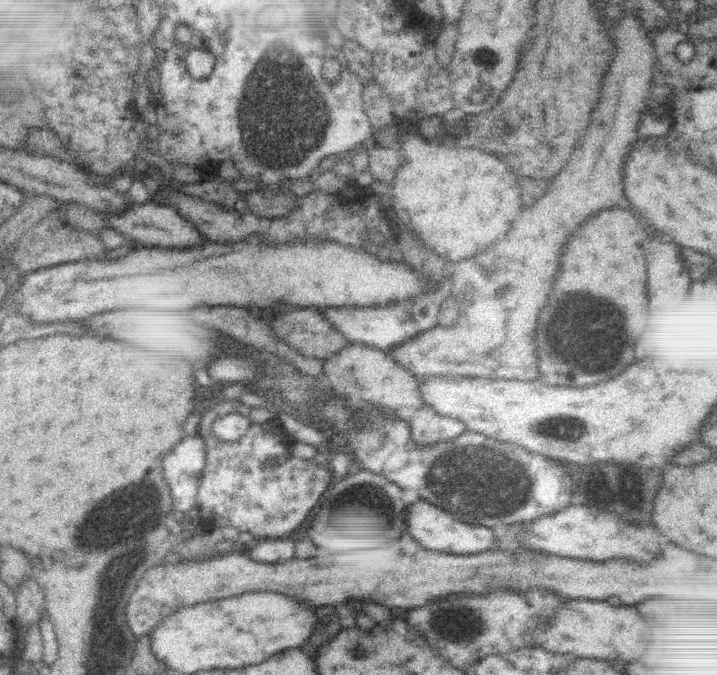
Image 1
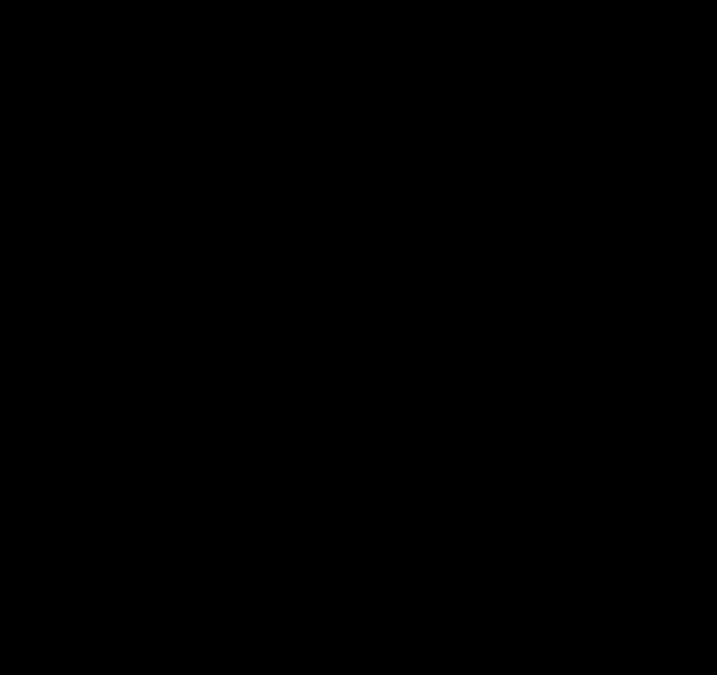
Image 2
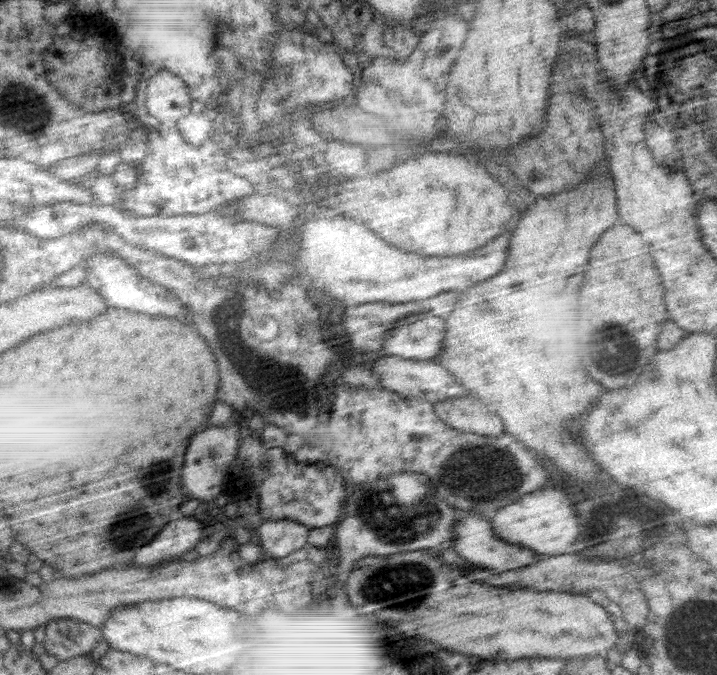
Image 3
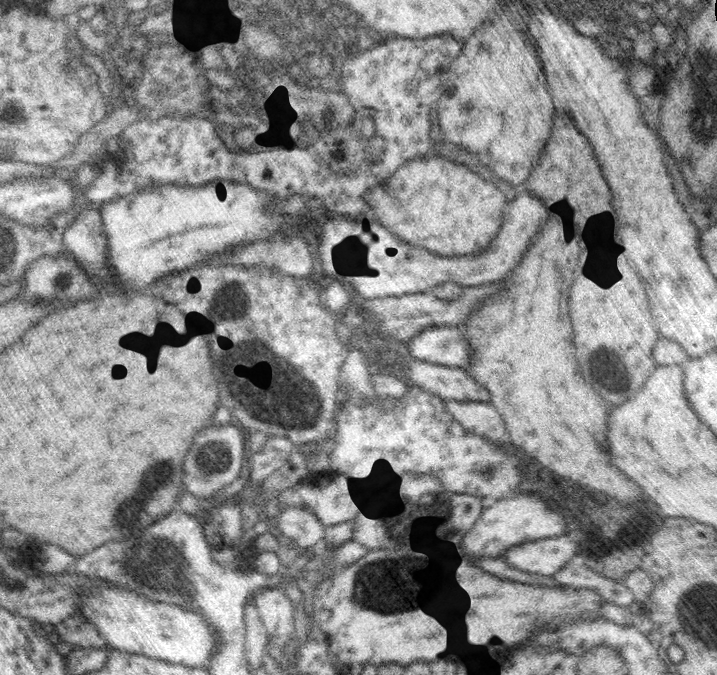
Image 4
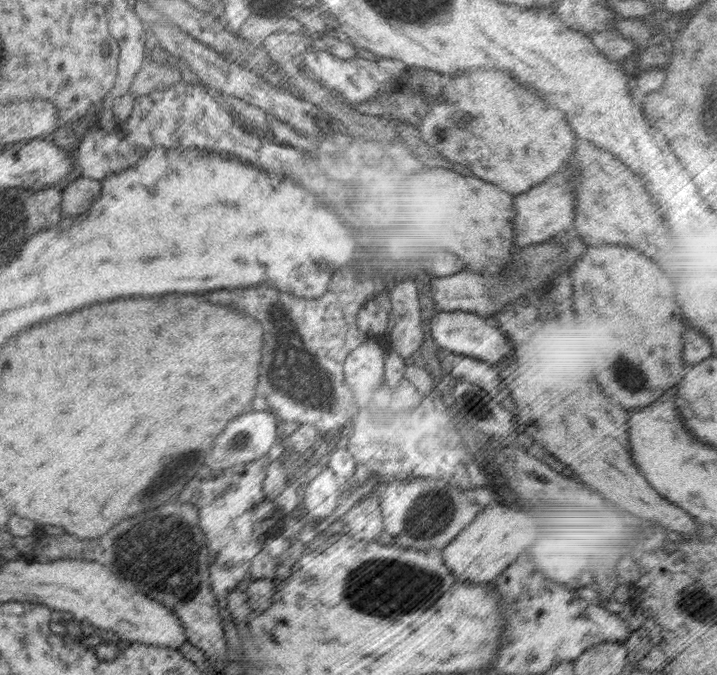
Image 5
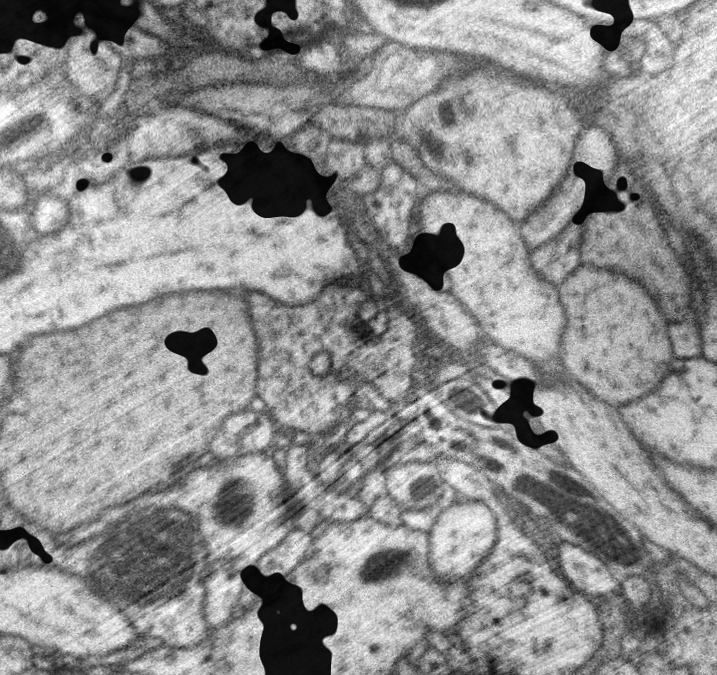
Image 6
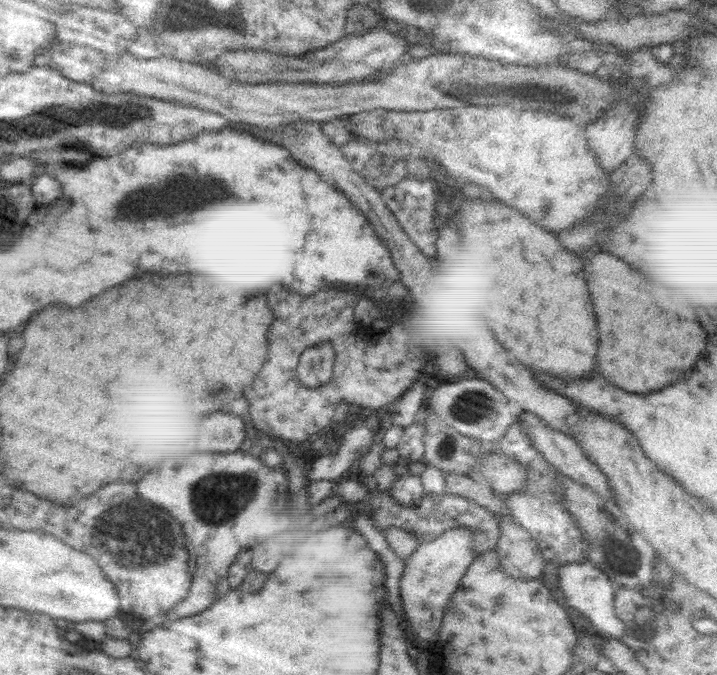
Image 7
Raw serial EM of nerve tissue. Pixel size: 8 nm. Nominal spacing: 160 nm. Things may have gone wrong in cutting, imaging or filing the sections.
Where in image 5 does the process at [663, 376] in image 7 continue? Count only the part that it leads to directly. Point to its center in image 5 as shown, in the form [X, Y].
[632, 336]

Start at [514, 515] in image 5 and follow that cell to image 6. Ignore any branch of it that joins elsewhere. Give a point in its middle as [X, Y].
[460, 537]

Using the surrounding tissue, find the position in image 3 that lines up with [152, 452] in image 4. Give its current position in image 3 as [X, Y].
[160, 446]

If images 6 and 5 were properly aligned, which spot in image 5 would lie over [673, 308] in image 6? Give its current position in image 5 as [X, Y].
[696, 301]

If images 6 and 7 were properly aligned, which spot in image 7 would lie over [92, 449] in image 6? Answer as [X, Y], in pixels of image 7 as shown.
[73, 449]

